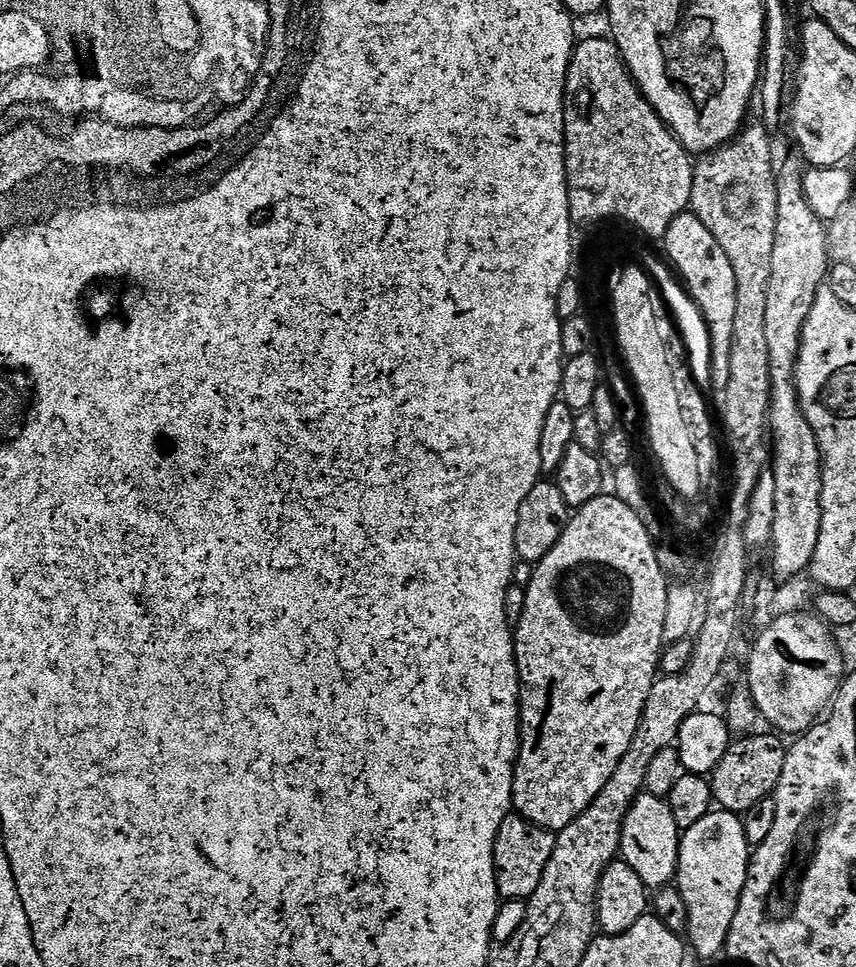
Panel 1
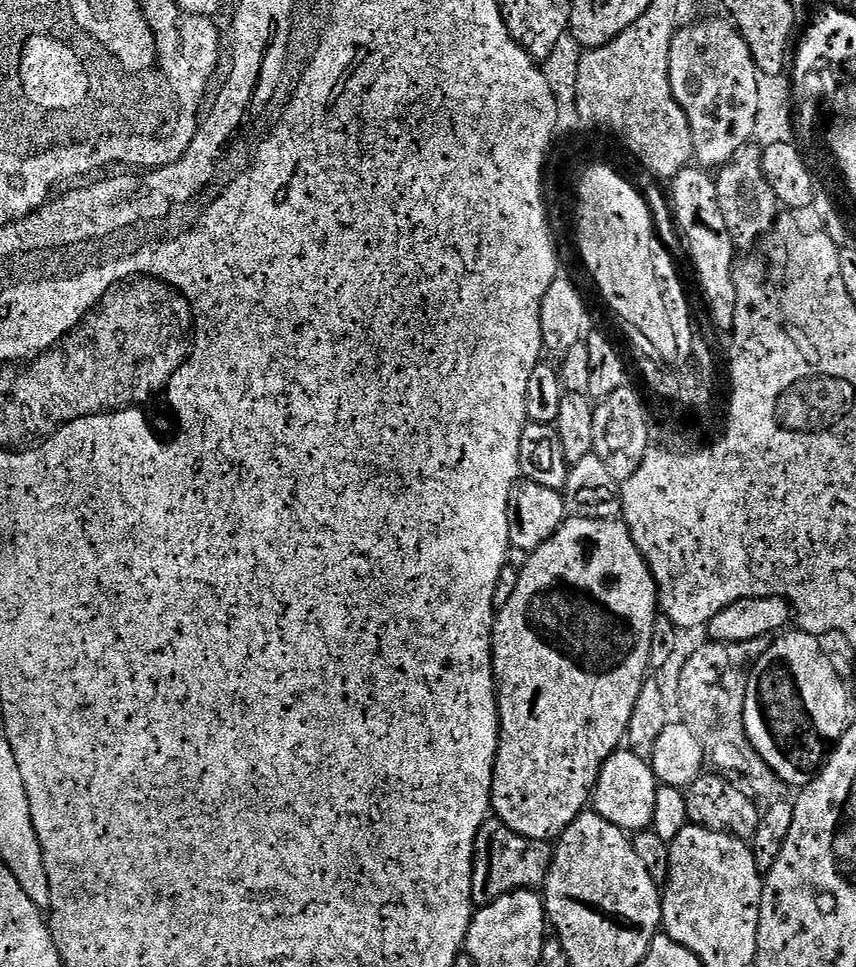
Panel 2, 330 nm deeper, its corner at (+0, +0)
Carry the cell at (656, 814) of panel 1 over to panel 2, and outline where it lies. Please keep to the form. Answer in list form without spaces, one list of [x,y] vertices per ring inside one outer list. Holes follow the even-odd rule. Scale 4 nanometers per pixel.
[[[617,750],[604,763],[604,768],[596,780],[594,810],[629,834],[640,832],[643,828],[651,829],[655,818],[657,787],[658,781],[652,773],[649,761],[636,757],[629,750]]]

